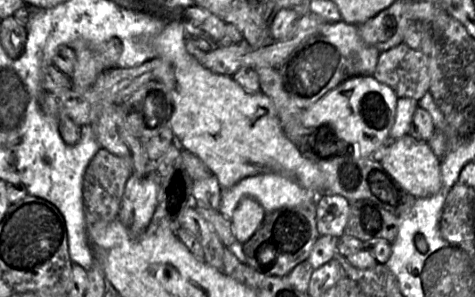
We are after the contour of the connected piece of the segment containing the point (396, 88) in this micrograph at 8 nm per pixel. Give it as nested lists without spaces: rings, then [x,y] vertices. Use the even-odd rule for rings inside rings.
[[[404,43],[379,54],[372,76],[391,88],[398,98],[418,101],[429,91],[430,79],[423,54]]]

